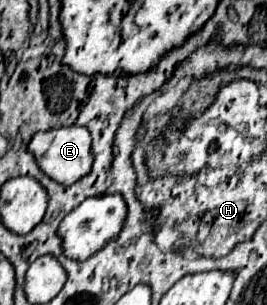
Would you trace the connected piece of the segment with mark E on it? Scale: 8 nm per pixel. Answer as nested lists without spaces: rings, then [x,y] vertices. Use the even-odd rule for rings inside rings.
[[[63,126],[47,132],[37,132],[31,142],[27,144],[27,152],[33,154],[37,166],[55,182],[59,184],[73,184],[81,176],[85,176],[91,170],[93,154],[91,154],[91,136],[85,126]]]

